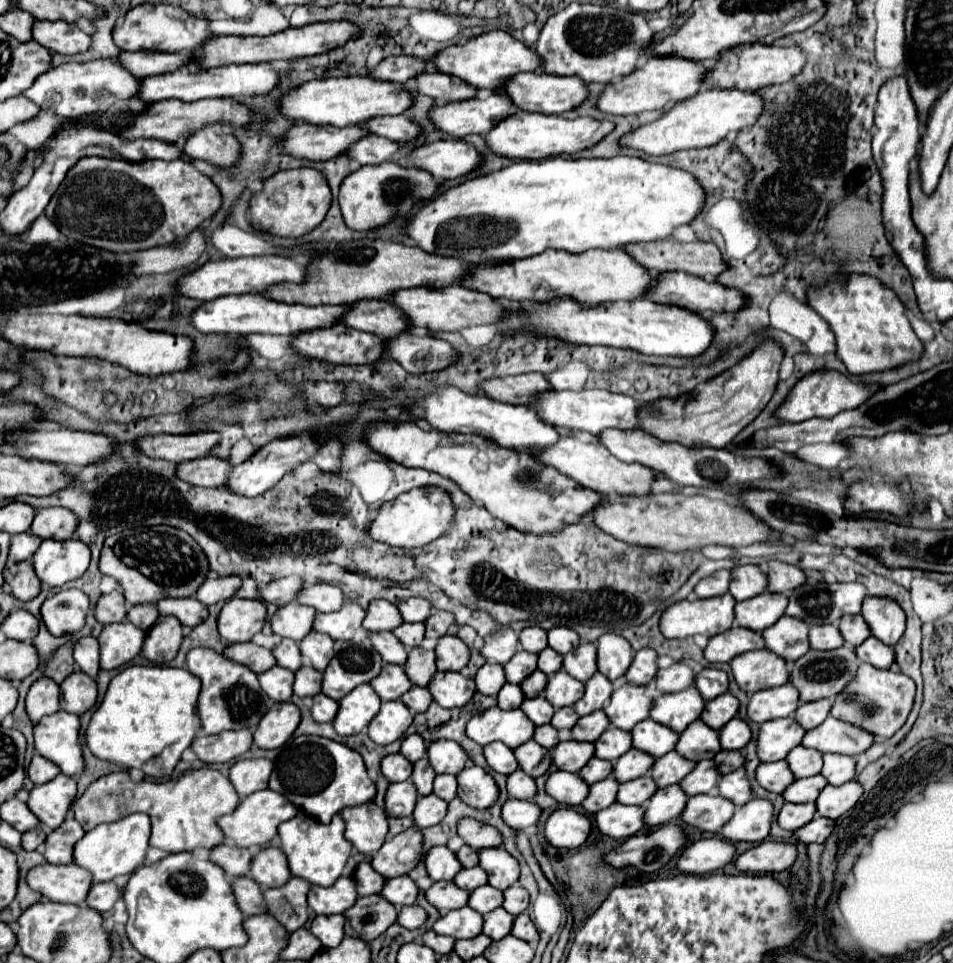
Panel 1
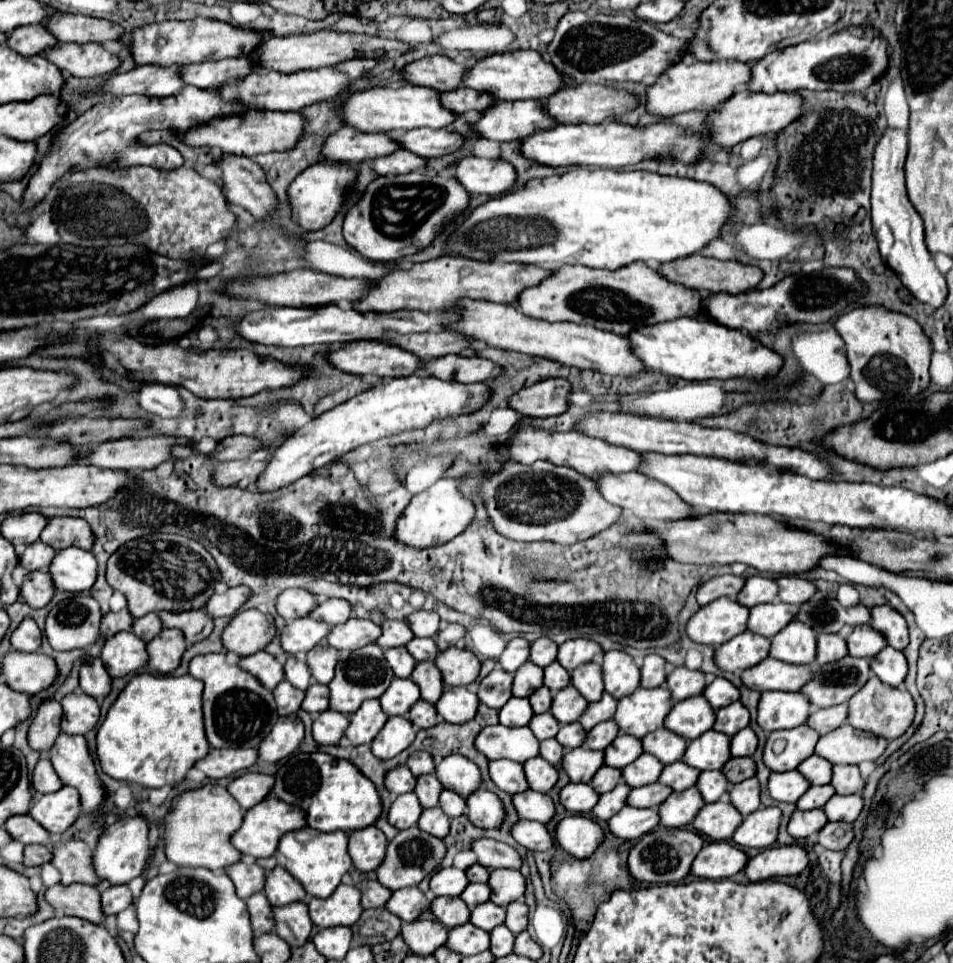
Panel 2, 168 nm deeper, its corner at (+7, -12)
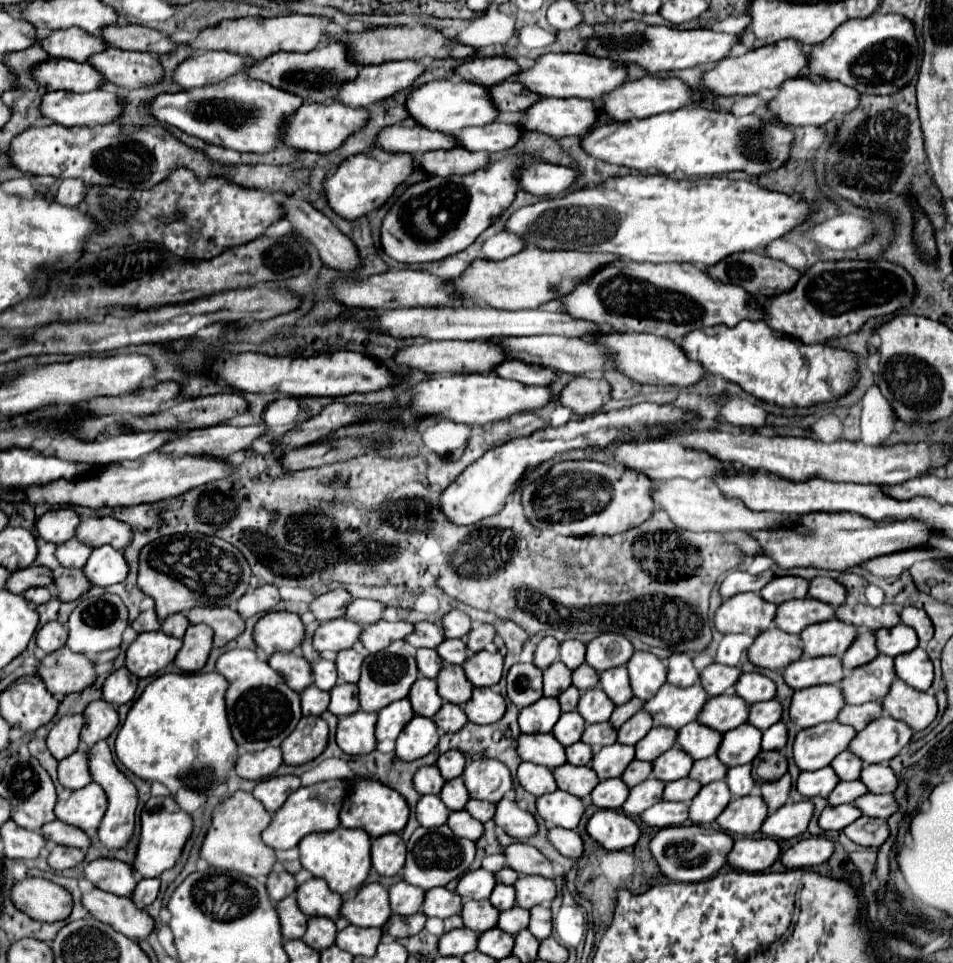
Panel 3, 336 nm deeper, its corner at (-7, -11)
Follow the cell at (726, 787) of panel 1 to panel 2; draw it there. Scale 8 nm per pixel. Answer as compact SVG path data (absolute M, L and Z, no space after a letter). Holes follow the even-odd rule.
M752 777L752 779L746 779L738 785L732 787L730 791L730 797L732 797L732 803L734 807L738 807L738 811L746 817L750 815L752 811L756 811L760 807L760 783L758 783L758 777Z

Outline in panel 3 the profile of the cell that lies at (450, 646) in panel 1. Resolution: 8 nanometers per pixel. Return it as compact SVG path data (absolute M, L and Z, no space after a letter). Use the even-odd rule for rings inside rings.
M476 652L472 656L466 658L466 662L462 664L466 678L474 684L474 686L494 686L500 682L502 678L502 654L498 652Z

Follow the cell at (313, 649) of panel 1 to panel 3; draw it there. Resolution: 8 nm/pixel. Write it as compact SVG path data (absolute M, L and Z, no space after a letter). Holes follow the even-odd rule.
M356 648L340 650L336 656L336 668L338 668L338 678L344 682L358 682L360 678L360 666L362 666L364 656Z

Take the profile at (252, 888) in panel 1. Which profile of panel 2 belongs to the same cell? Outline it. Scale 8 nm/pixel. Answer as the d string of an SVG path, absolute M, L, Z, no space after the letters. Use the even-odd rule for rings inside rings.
M264 893L252 895L248 901L248 911L250 911L250 919L252 919L252 929L256 935L264 935L264 933L272 933L274 931L274 915L272 915L272 905L266 899Z

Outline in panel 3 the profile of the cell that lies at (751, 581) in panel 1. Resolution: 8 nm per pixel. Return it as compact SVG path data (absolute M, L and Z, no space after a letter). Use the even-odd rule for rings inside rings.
M778 576L770 580L762 590L760 596L772 604L782 604L786 600L794 598L806 598L808 592L808 582L804 578L796 576Z

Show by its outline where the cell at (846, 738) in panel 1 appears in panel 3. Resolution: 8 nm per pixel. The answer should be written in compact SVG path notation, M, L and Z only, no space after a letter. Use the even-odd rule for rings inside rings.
M882 716L852 738L848 752L860 756L866 764L880 764L892 760L910 742L910 736L912 730L904 722Z

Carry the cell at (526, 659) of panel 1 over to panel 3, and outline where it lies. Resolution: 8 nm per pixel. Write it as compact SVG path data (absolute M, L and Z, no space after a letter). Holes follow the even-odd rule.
M554 662L544 670L544 696L558 696L572 684L572 670L562 662Z

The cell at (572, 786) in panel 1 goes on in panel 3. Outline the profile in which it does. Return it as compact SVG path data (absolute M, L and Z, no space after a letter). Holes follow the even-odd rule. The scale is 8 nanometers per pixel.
M610 778L600 782L592 794L590 800L594 806L598 808L610 808L610 810L618 810L622 806L622 802L628 796L628 788L624 786L624 782L620 778Z

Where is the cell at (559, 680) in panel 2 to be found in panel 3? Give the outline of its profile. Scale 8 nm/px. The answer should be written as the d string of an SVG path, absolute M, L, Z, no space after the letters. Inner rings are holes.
M582 664L580 668L572 670L572 684L580 690L586 692L588 688L598 686L598 672L594 668L590 668L588 664Z

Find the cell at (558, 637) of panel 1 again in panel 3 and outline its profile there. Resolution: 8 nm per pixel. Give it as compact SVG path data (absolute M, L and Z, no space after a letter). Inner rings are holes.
M600 634L586 644L586 664L596 672L622 666L632 654L632 644L620 634Z

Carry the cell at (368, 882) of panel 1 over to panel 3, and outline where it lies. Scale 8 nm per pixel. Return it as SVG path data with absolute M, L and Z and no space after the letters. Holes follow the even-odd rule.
M398 882L388 888L388 900L394 914L416 914L420 910L420 902L424 900L424 890L406 882Z

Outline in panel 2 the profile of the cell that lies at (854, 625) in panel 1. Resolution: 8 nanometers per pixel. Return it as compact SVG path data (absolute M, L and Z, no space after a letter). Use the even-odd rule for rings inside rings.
M872 625L854 627L854 633L846 641L850 655L854 657L874 657L888 645L886 637L880 631L876 631Z

